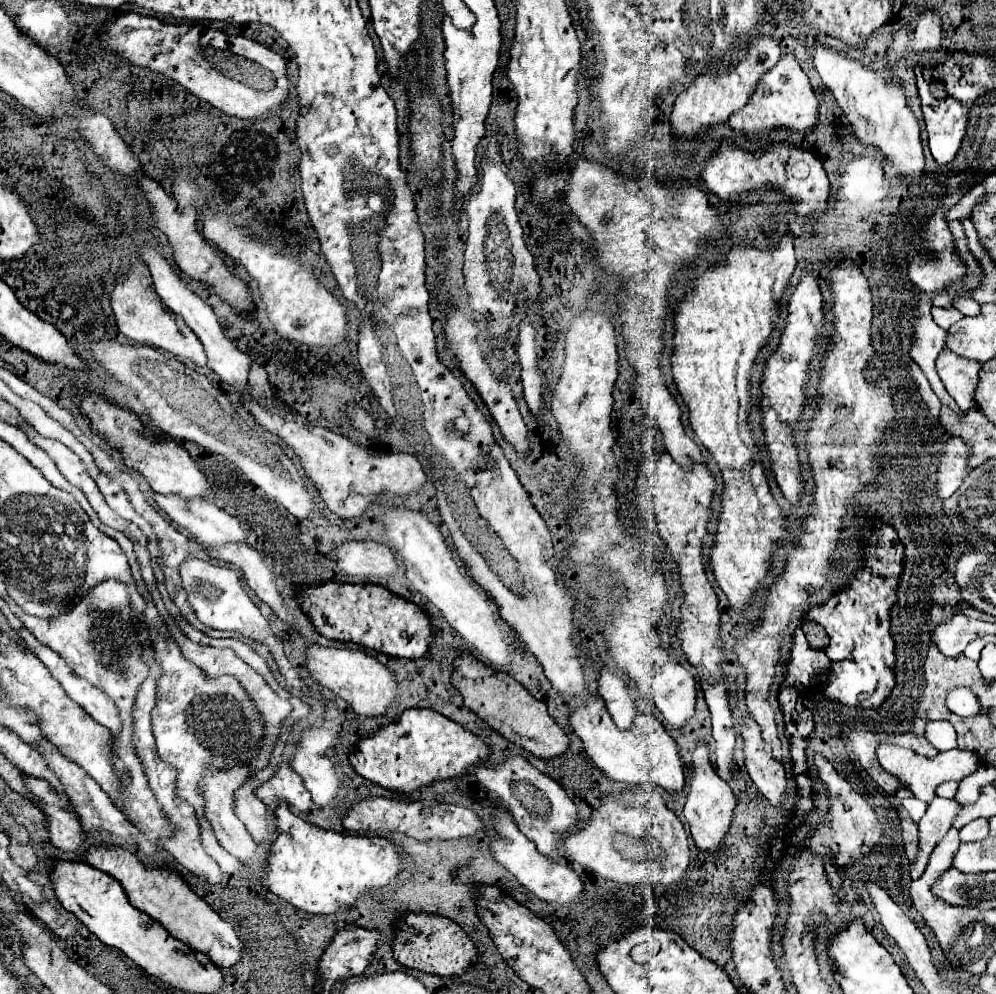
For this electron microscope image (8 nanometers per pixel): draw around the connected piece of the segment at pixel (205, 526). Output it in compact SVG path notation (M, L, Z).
M157 493L153 495L153 499L161 507L161 511L165 511L165 515L171 517L171 521L175 521L187 533L191 533L205 547L217 547L217 545L225 545L225 543L247 543L247 535L241 529L239 521L233 515L219 509L211 501L205 501L205 499L185 501L185 499L175 499L175 495L167 497L167 495L157 495Z

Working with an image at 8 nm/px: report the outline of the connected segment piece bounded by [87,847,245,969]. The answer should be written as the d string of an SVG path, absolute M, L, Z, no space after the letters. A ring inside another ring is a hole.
M91 847L87 851L87 861L99 871L105 871L117 879L131 905L147 913L151 919L159 921L175 939L187 943L193 949L205 953L217 967L229 969L243 957L243 941L235 933L235 927L223 921L201 897L197 897L189 885L171 869L147 869L129 851L111 851L111 847Z

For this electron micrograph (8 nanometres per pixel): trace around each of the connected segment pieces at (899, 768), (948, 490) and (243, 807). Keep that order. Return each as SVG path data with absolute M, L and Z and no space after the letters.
M879 745L877 747L877 759L881 763L881 767L891 773L901 785L905 783L905 787L921 801L931 801L935 797L935 787L945 783L945 781L961 781L963 777L971 775L973 771L977 771L979 767L979 759L977 755L973 755L971 751L963 751L963 749L951 749L951 751L943 751L939 753L935 759L925 759L919 757L917 753L913 753L911 749L903 749L903 747L895 747L895 745Z
M949 439L941 453L941 465L937 473L937 495L947 499L951 493L959 489L967 473L967 459L971 455L971 445L967 445L963 439Z
M275 747L271 765L267 769L259 771L257 775L253 775L235 793L235 811L237 811L237 817L245 823L247 831L251 833L251 837L255 839L255 843L259 843L259 845L269 845L271 843L271 839L273 839L273 817L271 817L271 813L267 813L267 807L263 807L263 803L255 797L255 789L263 781L267 781L269 777L273 777L277 773L281 761L283 761L283 747Z

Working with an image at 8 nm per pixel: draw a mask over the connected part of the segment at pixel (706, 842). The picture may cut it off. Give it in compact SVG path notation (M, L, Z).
M699 747L693 751L693 763L691 763L691 787L687 793L687 803L685 803L685 819L689 823L691 837L695 839L697 847L705 853L715 853L721 849L725 835L729 833L733 811L735 811L737 799L731 791L731 787L719 779L717 771L711 767L711 761L707 757L707 749Z

